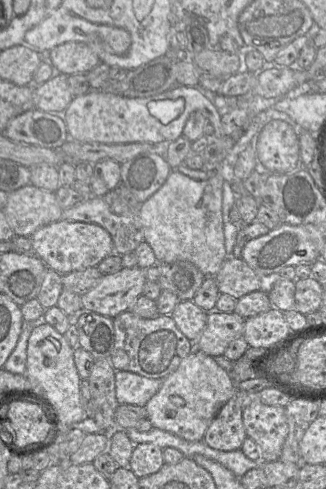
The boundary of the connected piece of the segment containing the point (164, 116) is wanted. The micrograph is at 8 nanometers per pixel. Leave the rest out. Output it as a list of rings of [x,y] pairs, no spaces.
[[[176,85],[163,93],[144,98],[128,98],[101,89],[73,97],[65,109],[68,136],[81,142],[125,144],[172,142],[183,135],[189,115],[201,111],[214,126],[214,135],[224,137],[221,115],[201,88]]]

